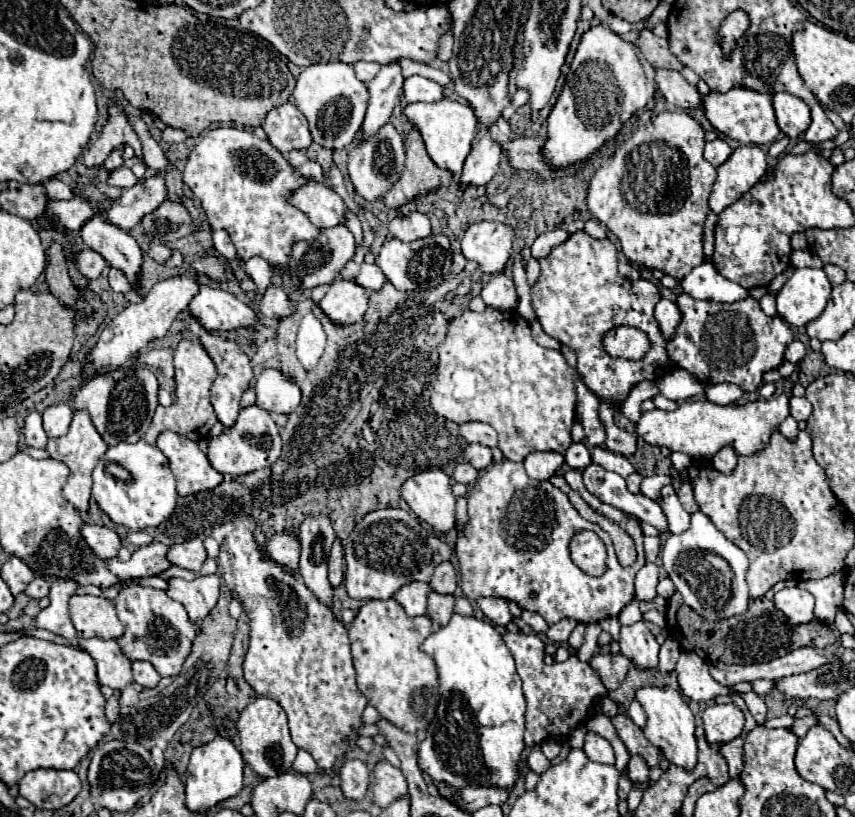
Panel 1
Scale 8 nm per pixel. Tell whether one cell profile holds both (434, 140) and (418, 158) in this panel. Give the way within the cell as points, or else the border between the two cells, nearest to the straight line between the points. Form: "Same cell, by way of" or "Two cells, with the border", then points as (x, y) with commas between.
Two cells, with the border (413, 128), (418, 129), (419, 134), (422, 135), (430, 159), (438, 167), (451, 171), (454, 181)

